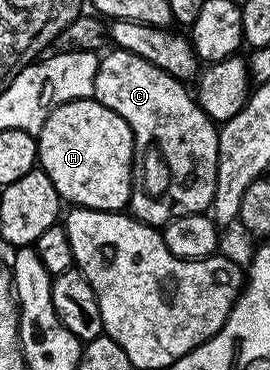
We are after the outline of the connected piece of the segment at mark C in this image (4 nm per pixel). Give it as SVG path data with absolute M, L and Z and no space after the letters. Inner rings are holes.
M107 50L98 64L93 98L124 117L134 134L134 184L130 190L128 211L135 219L149 223L151 227L161 228L176 217L201 215L214 199L219 128L202 112L197 98L191 92L189 95L186 87L183 80L173 79L131 51Z

